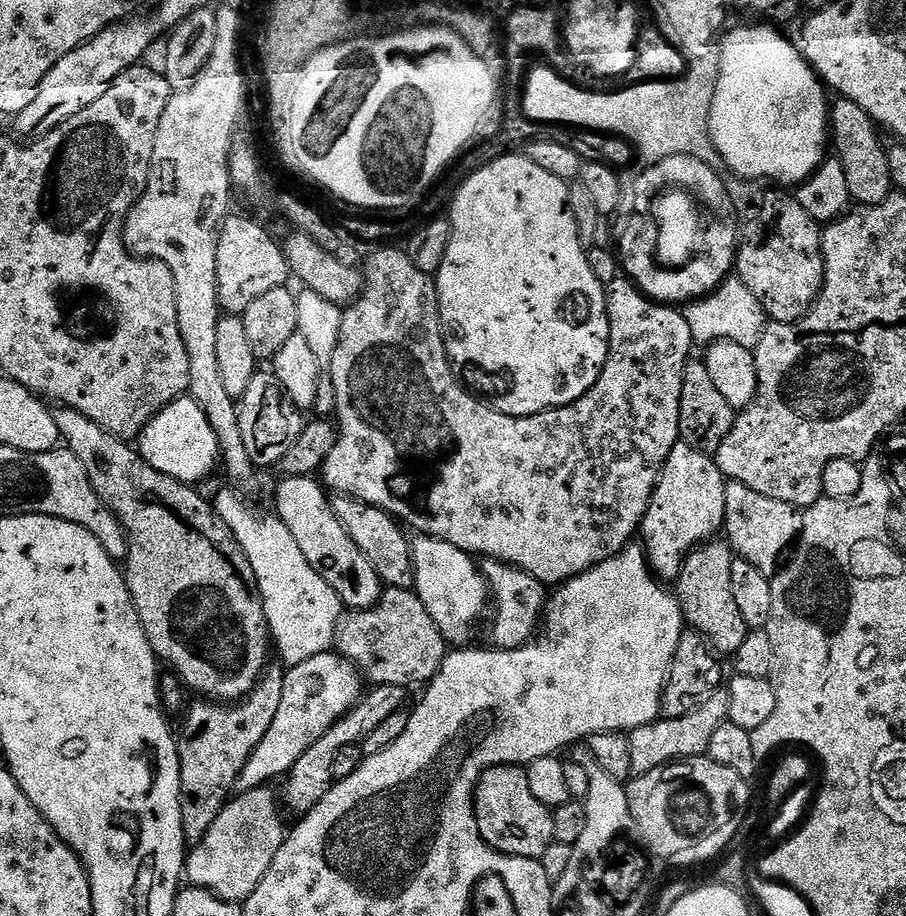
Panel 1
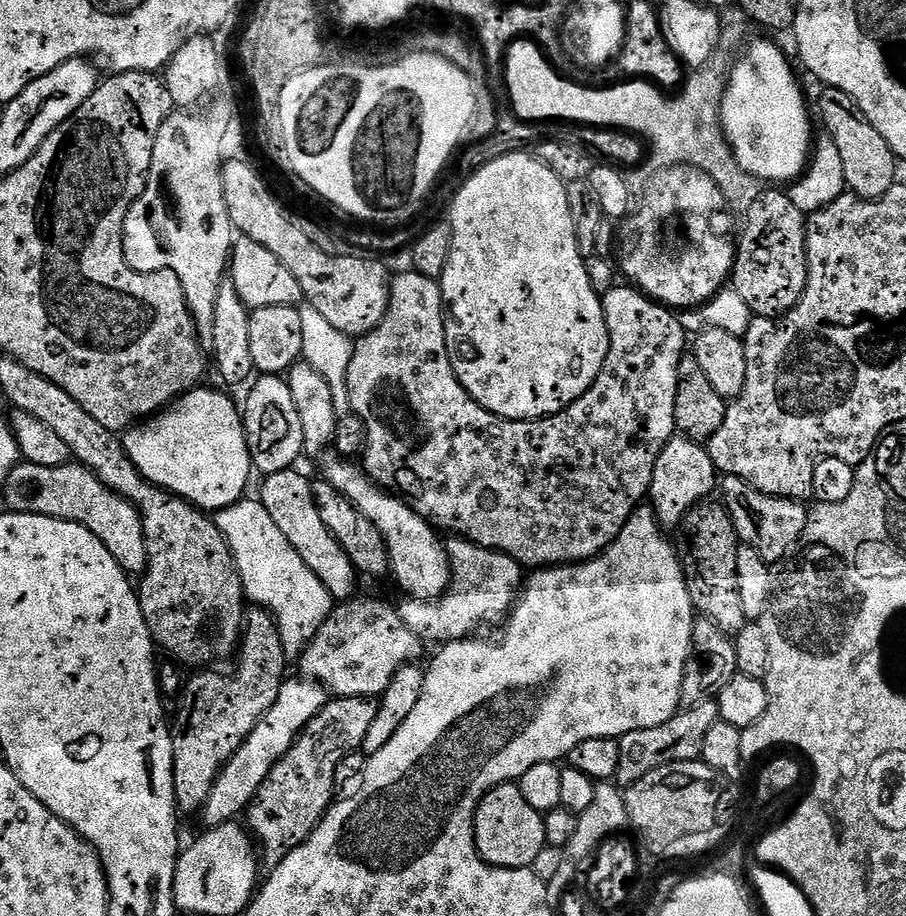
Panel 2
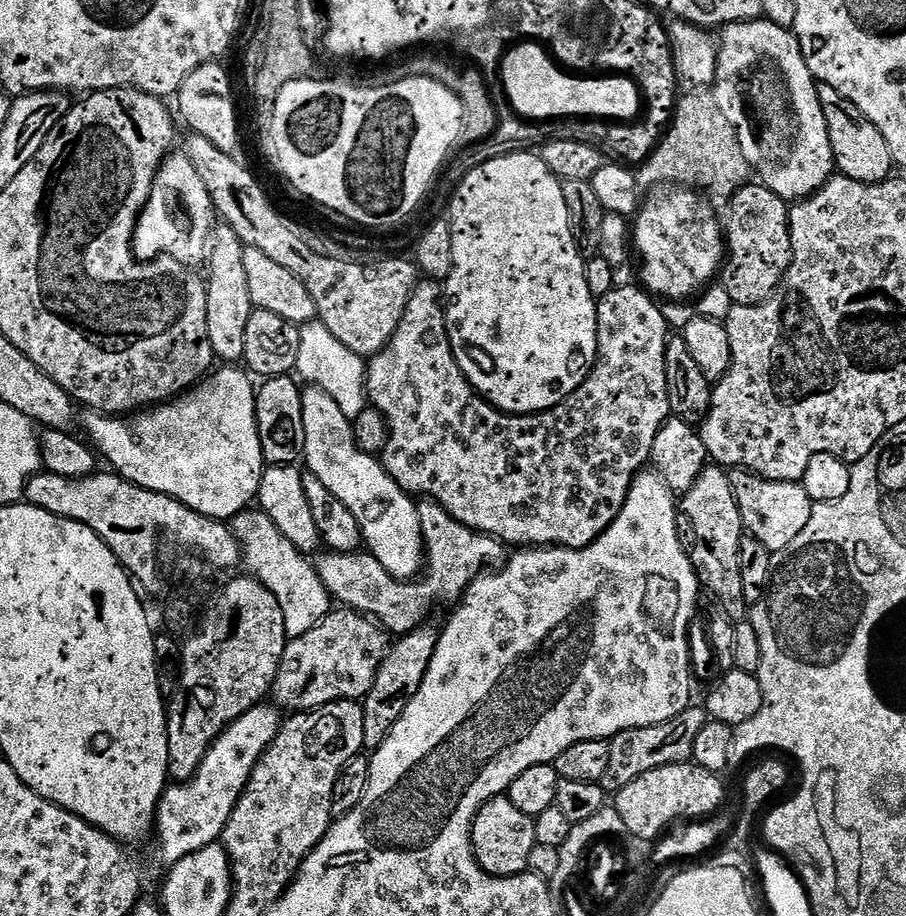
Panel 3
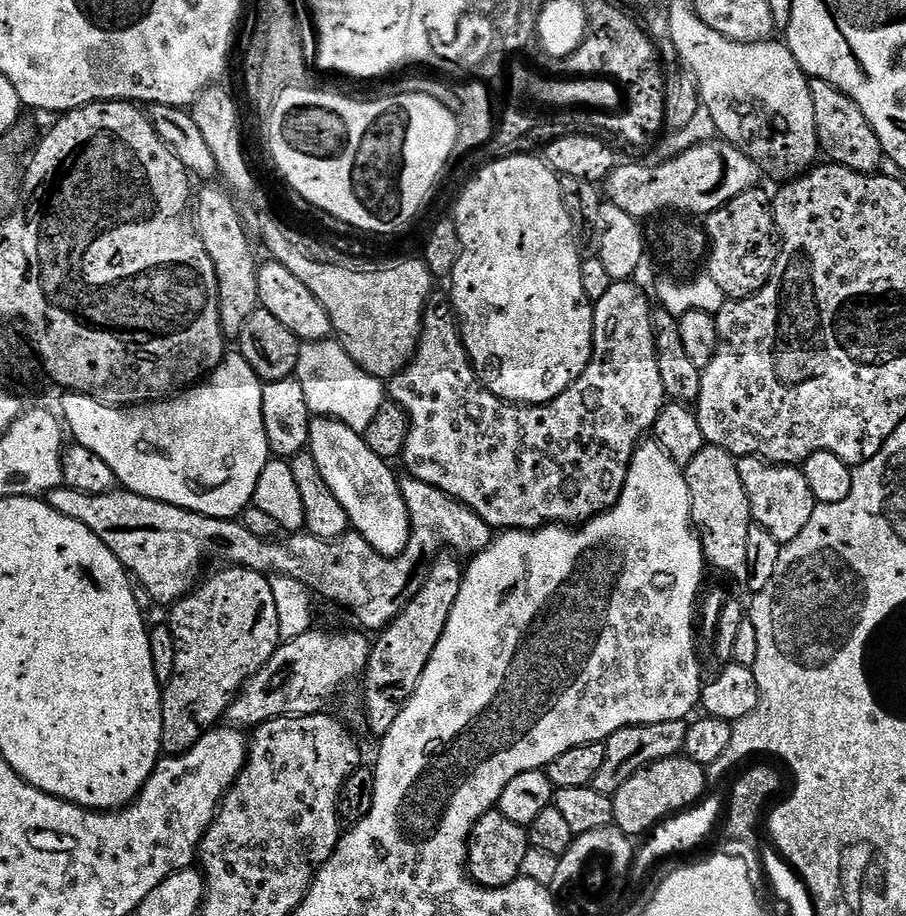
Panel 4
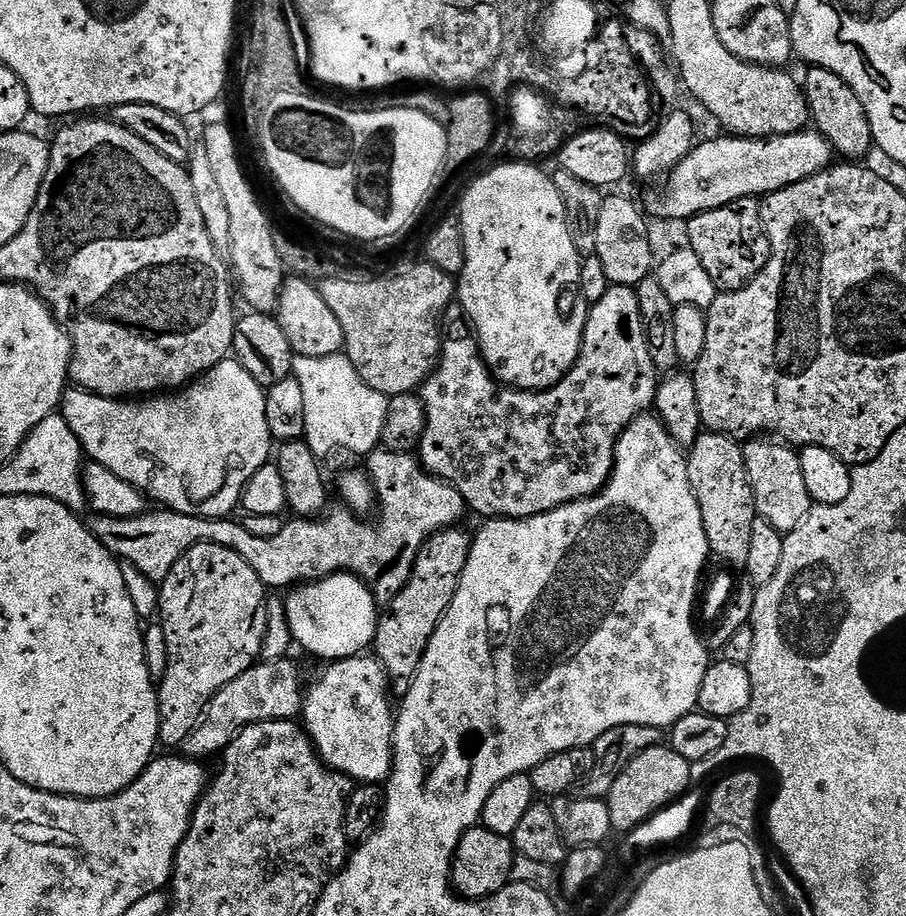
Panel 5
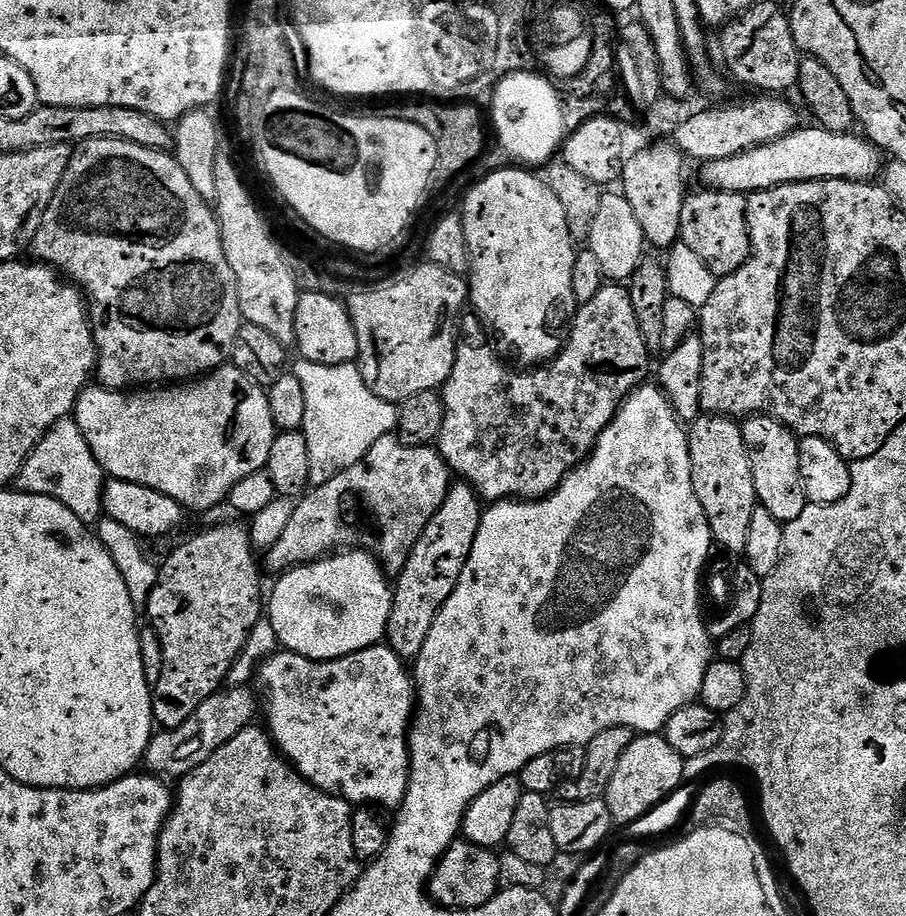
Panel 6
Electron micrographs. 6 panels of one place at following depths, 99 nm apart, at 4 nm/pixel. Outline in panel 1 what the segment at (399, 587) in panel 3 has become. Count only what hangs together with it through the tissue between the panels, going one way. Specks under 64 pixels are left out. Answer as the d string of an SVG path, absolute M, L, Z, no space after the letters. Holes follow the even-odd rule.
M485 559L482 564L484 577L488 579L491 599L494 601L492 616L492 640L497 649L507 650L510 648L521 648L523 644L529 643L537 635L542 624L542 613L547 609L550 599L549 589L538 578L526 574L520 568L512 564L503 564L501 560Z

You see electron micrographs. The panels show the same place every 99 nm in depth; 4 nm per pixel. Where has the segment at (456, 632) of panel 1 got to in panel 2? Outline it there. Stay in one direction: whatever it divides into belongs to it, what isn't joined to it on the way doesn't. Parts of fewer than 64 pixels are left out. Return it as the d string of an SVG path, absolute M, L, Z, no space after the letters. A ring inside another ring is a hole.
M329 454L321 462L320 468L324 471L321 472L323 479L327 480L330 486L334 486L334 490L338 490L346 498L350 498L352 504L362 510L362 514L366 514L366 518L370 518L370 522L374 522L382 534L388 547L388 557L392 563L391 579L396 579L397 586L404 591L403 595L414 600L437 600L439 596L443 596L448 591L448 584L452 580L452 567L448 561L445 541L443 539L440 541L436 537L438 535L437 529L423 516L418 515L399 495L372 483L371 478L368 477L367 472L359 463L335 454Z

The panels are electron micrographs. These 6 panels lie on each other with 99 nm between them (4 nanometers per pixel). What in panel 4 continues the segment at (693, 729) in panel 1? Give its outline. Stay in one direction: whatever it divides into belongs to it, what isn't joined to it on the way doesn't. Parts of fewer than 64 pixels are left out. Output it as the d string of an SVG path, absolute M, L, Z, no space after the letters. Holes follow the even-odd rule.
M671 720L653 724L635 724L618 730L613 736L603 741L606 758L602 758L602 766L598 770L598 775L594 777L591 787L598 790L598 794L612 797L622 786L622 782L626 782L626 778L638 774L638 770L648 768L651 764L657 764L663 760L677 759L686 746L688 726L688 720Z

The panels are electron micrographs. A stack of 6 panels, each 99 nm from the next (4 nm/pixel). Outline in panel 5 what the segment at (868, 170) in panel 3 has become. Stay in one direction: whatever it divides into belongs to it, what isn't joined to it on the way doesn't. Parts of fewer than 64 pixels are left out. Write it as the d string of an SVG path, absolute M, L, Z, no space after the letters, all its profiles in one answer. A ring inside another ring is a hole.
M825 68L807 69L808 73L802 76L804 97L808 103L808 114L815 131L826 138L837 157L848 162L863 161L868 151L873 151L874 141L870 130L870 118L866 118L866 110L862 102L858 102L858 94L834 74L834 70Z

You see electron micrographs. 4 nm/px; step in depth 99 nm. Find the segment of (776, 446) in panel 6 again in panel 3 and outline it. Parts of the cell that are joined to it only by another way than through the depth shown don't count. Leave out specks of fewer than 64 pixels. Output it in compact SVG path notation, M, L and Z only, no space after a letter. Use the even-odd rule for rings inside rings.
M746 468L731 469L728 477L734 490L734 502L738 502L738 514L742 514L745 533L758 538L766 550L774 554L786 550L786 546L790 546L790 542L794 542L794 538L806 530L813 502L810 494L806 494L803 483L767 480Z

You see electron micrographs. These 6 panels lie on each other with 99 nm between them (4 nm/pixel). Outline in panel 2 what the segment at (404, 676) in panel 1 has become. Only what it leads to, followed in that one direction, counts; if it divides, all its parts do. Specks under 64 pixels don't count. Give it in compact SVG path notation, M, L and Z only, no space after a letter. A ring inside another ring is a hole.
M353 598L337 603L333 607L331 614L326 618L326 622L318 630L318 634L314 634L314 638L308 643L304 653L298 658L300 664L299 675L306 680L315 680L316 683L321 684L323 688L327 688L333 697L339 698L341 696L370 696L379 698L386 690L386 686L390 686L390 682L394 678L394 674L398 674L398 670L402 670L407 664L415 664L421 658L424 648L426 649L425 641L418 638L418 634L414 634L414 630L410 630L410 626L406 626L406 622L402 622L402 614L399 607L395 603L387 604L384 600L360 600L361 598Z

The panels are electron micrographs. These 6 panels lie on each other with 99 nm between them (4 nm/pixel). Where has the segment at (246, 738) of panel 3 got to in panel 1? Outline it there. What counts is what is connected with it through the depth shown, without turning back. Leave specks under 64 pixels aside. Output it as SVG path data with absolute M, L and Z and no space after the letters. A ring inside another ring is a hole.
M335 651L306 658L306 662L287 669L284 673L282 706L270 730L266 730L266 738L262 738L262 742L258 742L258 750L250 754L236 783L236 792L263 788L271 785L271 780L279 781L287 777L294 762L298 762L298 758L302 758L302 754L306 754L306 750L310 750L310 746L314 746L314 742L318 742L318 738L322 738L322 734L326 734L336 720L341 720L359 703L362 695L360 684L362 677L358 669Z

